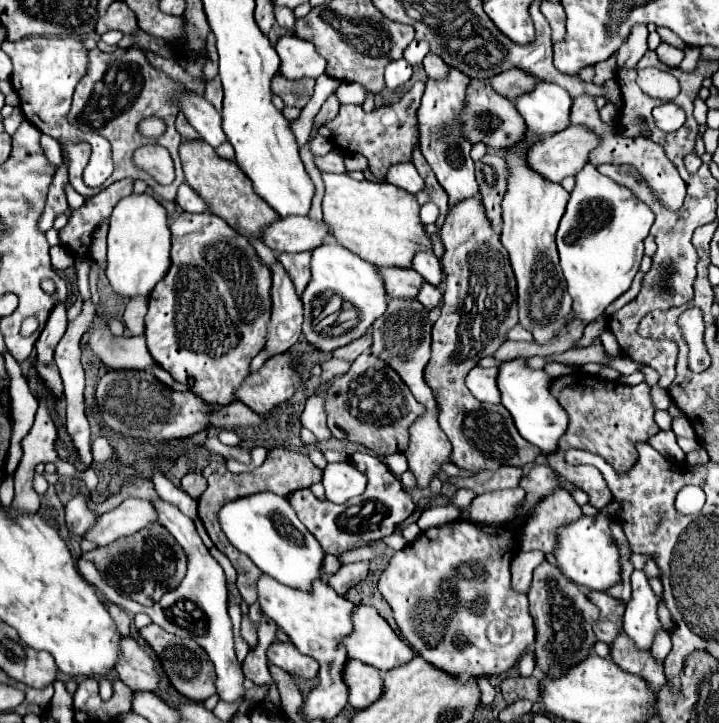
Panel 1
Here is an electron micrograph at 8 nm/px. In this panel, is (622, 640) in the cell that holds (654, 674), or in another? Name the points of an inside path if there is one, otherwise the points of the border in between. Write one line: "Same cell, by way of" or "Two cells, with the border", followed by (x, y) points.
Same cell, by way of (649, 667)

